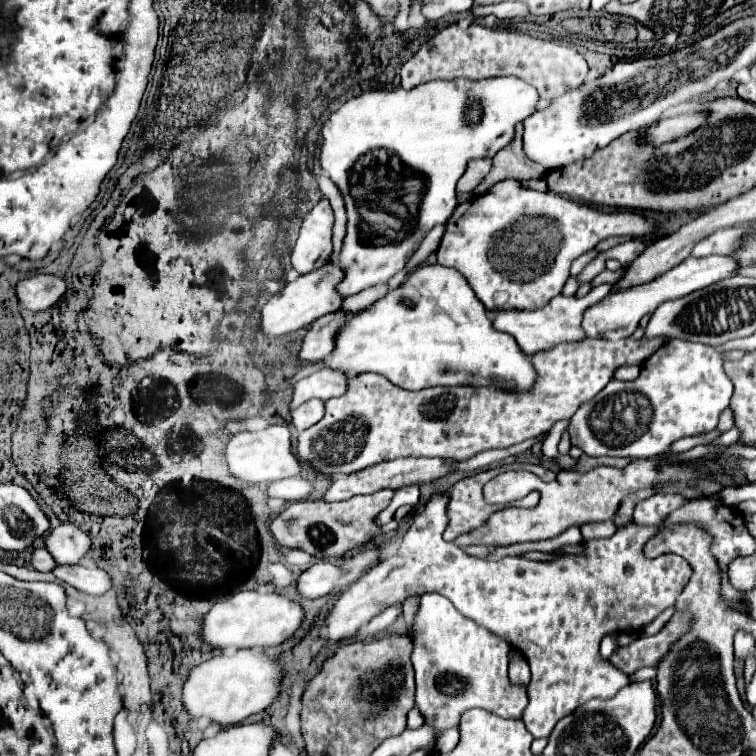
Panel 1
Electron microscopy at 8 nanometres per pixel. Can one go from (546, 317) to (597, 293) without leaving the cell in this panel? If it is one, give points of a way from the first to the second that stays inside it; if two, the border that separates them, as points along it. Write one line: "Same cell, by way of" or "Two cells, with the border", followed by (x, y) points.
Same cell, by way of (562, 318)

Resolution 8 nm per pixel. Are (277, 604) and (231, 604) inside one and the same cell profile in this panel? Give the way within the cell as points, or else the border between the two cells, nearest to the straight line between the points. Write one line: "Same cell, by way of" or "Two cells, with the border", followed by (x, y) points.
Same cell, by way of (251, 611)

